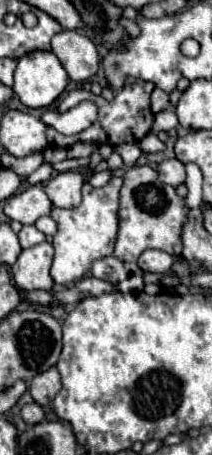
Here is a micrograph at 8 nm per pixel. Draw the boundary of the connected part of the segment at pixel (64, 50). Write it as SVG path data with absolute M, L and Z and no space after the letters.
M63 29L51 39L51 51L65 67L69 79L85 81L99 69L99 53L87 35Z

